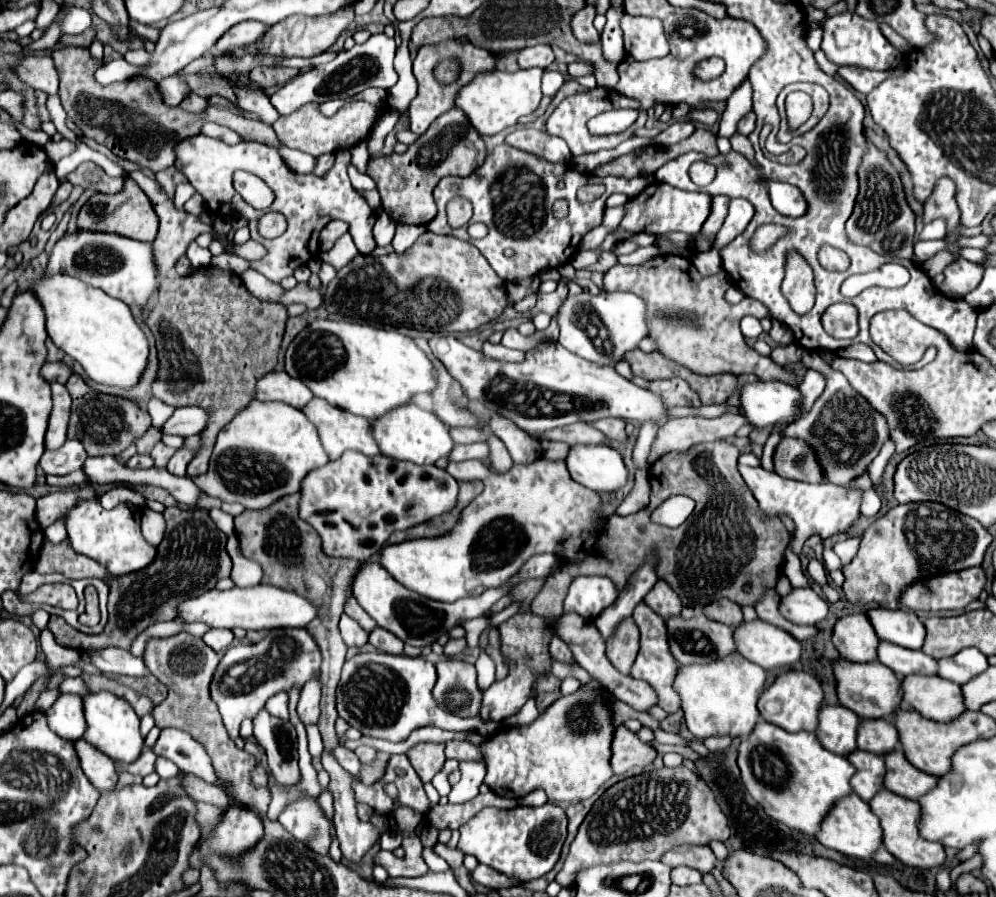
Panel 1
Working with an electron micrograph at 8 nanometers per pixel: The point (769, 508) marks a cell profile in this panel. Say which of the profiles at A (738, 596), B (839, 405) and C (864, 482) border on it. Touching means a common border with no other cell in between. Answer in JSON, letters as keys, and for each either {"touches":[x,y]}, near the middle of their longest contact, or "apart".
{"A":{"touches":[753,493]},"B":{"touches":[835,484]},"C":{"touches":[852,489]}}

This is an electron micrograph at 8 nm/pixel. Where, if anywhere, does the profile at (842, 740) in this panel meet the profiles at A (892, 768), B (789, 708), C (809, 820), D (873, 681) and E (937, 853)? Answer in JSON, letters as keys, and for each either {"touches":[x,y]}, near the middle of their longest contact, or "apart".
{"A":"apart","B":{"touches":[817,718]},"C":{"touches":[825,747]},"D":{"touches":[850,709]},"E":"apart"}

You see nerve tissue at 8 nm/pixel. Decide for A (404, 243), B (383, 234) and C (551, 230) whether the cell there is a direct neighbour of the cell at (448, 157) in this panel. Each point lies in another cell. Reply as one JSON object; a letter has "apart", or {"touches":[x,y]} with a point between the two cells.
{"A":{"touches":[412,224]},"B":{"touches":[389,216]},"C":{"touches":[452,176]}}

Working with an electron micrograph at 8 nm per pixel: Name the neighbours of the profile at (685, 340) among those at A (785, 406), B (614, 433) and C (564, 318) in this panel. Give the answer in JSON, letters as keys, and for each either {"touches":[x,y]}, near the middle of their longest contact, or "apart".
{"A":{"touches":[778,379]},"B":"apart","C":{"touches":[640,298]}}

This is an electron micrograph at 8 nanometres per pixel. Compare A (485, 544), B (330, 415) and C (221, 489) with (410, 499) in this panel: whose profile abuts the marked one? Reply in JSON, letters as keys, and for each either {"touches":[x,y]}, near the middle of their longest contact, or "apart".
{"A":{"touches":[452,475]},"B":{"touches":[357,451]},"C":{"touches":[309,472]}}

